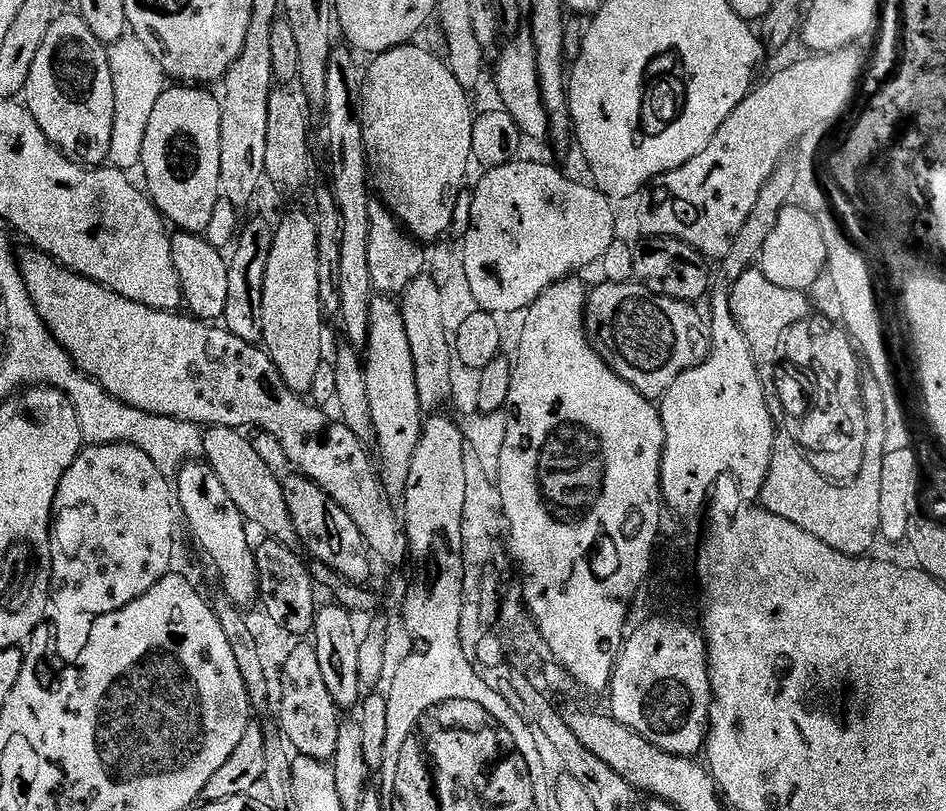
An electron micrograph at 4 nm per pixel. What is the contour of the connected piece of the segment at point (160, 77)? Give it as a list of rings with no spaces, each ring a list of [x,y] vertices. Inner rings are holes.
[[[125,34],[108,48],[110,74],[114,82],[114,138],[108,160],[111,167],[133,170],[141,167],[142,142],[146,142],[146,126],[150,114],[166,87],[164,67],[154,58],[152,51],[137,36]]]

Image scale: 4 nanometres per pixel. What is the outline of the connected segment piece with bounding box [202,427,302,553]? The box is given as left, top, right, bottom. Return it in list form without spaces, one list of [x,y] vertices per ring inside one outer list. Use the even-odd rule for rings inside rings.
[[[209,427],[204,432],[203,457],[220,477],[234,504],[242,510],[245,521],[256,524],[265,531],[265,535],[282,542],[292,552],[299,553],[302,545],[286,505],[283,481],[277,478],[267,460],[245,436],[239,429]]]

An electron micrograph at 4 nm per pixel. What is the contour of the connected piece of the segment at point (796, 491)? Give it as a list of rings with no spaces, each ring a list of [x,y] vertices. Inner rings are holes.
[[[871,374],[863,377],[864,409],[868,415],[868,433],[866,434],[866,454],[862,458],[862,470],[855,480],[841,486],[827,480],[814,466],[810,466],[807,455],[795,439],[781,435],[776,442],[776,449],[770,462],[770,470],[766,474],[762,487],[759,489],[759,503],[770,514],[778,514],[786,518],[786,522],[794,522],[794,526],[802,526],[806,534],[814,534],[814,538],[822,538],[826,546],[834,546],[847,556],[864,556],[875,546],[880,534],[879,495],[881,493],[882,462],[885,459],[883,444],[886,442],[886,404],[883,401],[882,389]]]

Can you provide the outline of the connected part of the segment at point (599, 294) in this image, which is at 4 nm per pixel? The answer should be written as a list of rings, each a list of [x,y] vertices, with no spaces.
[[[601,282],[588,294],[588,307],[584,309],[584,328],[588,332],[588,341],[592,343],[599,356],[634,390],[649,398],[663,397],[666,389],[678,378],[678,374],[697,363],[696,351],[700,343],[706,340],[706,320],[700,317],[695,303],[687,300],[672,300],[668,296],[655,296],[639,282],[612,284]]]

